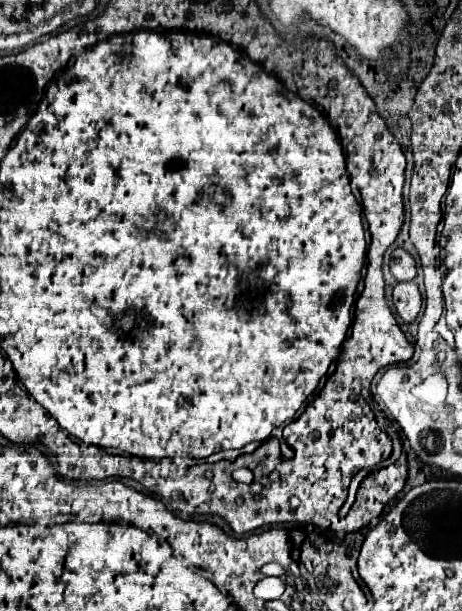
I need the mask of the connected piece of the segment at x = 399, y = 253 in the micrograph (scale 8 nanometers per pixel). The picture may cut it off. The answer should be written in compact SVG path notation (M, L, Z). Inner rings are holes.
M395 248L391 254L391 272L397 280L413 280L417 274L417 266L415 266L415 258L403 250L403 248Z

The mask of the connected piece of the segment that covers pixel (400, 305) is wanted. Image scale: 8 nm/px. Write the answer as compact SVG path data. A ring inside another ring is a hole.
M399 282L393 290L393 304L403 322L413 322L421 310L421 292L415 282Z

